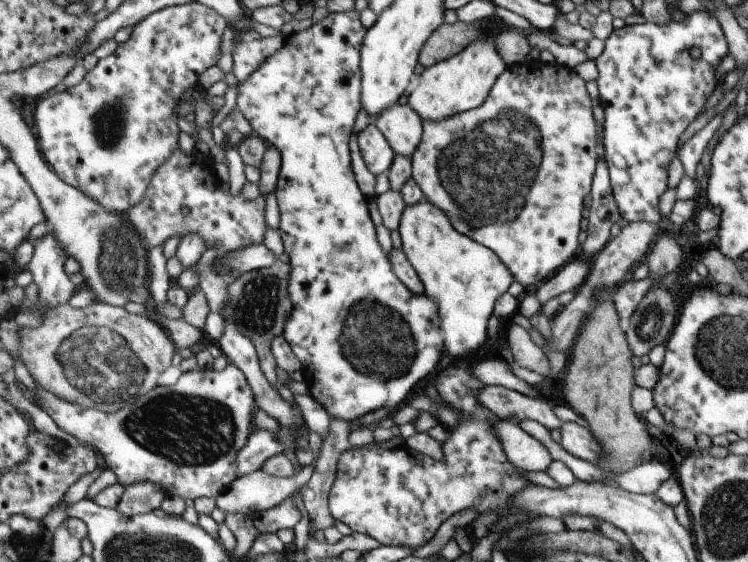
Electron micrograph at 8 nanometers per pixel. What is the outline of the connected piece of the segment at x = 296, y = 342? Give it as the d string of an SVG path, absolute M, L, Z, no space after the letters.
M359 10L329 13L322 21L311 25L308 29L288 35L285 46L275 56L271 56L271 60L261 64L247 80L237 84L237 107L239 110L243 110L245 118L250 120L256 134L261 136L269 146L275 146L283 158L283 170L275 195L281 210L279 232L291 265L289 294L293 300L293 312L285 324L284 337L290 342L291 348L304 366L303 374L308 381L309 395L324 408L329 417L333 416L333 418L347 420L354 424L359 418L363 418L369 412L375 412L383 406L385 408L401 406L419 382L423 382L431 374L435 374L435 370L438 370L439 362L443 358L443 352L445 352L441 328L439 328L441 326L439 306L431 298L428 298L427 294L421 294L421 296L413 294L403 284L401 278L395 274L391 256L385 254L385 250L377 238L376 226L371 222L369 198L363 194L362 187L359 186L353 170L350 140L359 113L362 112L362 46L366 40L367 31L359 20Z

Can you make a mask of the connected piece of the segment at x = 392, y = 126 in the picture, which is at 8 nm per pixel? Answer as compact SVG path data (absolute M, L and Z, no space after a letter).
M402 99L395 106L389 106L376 117L376 124L397 155L413 158L423 140L424 124L422 116L415 112L411 104Z

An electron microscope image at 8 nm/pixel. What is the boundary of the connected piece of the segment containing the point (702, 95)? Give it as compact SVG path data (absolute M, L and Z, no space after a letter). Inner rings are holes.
M702 11L691 12L683 20L669 21L668 24L633 24L615 28L613 34L604 40L604 48L595 58L599 78L595 80L600 86L600 96L605 102L605 157L612 178L613 192L622 218L629 223L647 220L659 222L661 214L661 198L667 187L669 164L675 158L675 142L679 134L685 130L689 122L705 106L709 94L717 86L715 70L719 60L727 54L727 42L721 26L723 20L718 20L711 14ZM697 48L699 58L691 58L689 50Z

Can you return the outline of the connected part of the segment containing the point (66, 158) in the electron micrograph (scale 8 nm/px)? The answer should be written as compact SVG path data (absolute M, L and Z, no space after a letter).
M201 2L165 7L135 24L131 38L118 43L114 53L100 59L79 86L41 99L35 110L39 148L59 178L111 212L127 214L133 206L143 202L155 172L179 148L177 135L181 130L177 119L181 117L175 113L175 108L183 102L181 94L189 93L192 86L200 87L201 73L217 64L221 38L229 25L219 11Z

